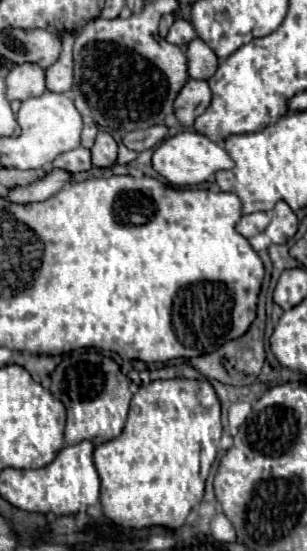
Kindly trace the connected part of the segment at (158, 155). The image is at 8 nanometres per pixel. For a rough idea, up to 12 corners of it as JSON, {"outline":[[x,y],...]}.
{"outline":[[186,130],[154,150],[174,186],[202,184],[234,166],[220,144]]}

